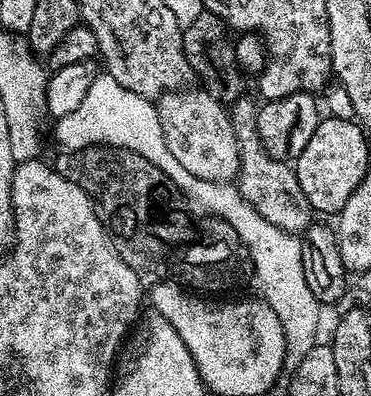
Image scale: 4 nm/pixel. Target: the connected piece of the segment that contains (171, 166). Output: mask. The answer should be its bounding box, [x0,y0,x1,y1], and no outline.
[53,73,304,291]

